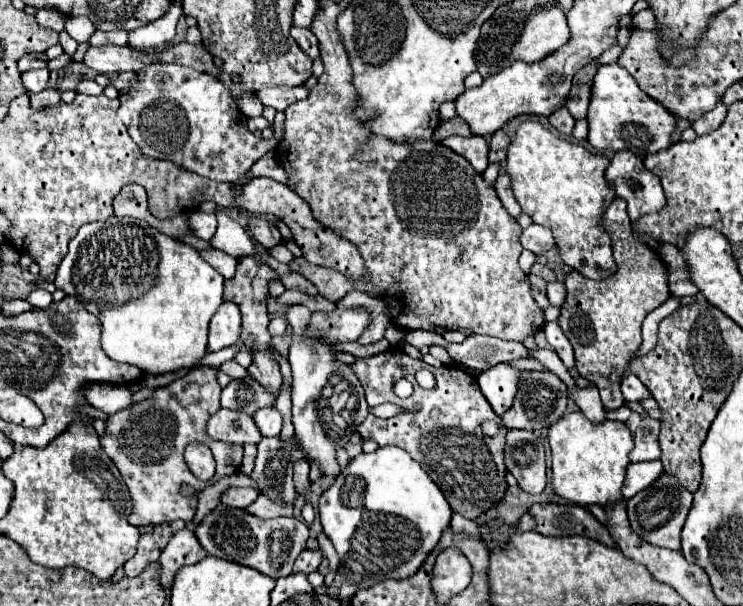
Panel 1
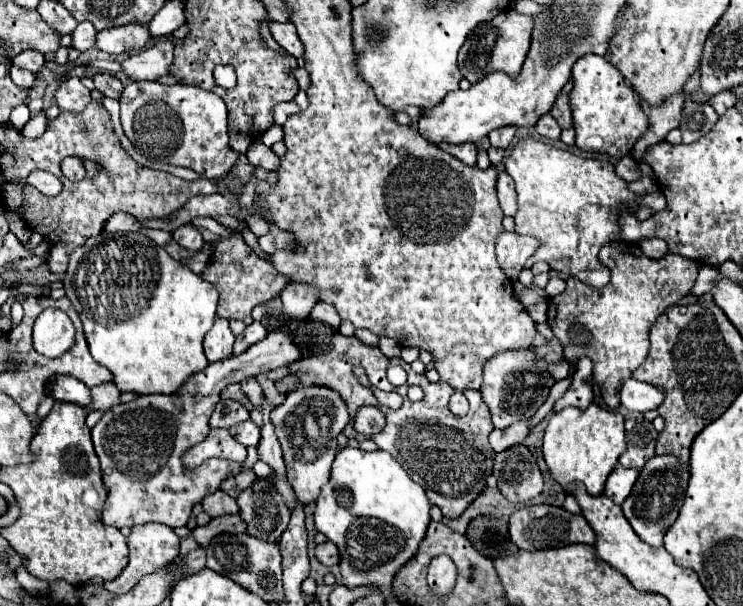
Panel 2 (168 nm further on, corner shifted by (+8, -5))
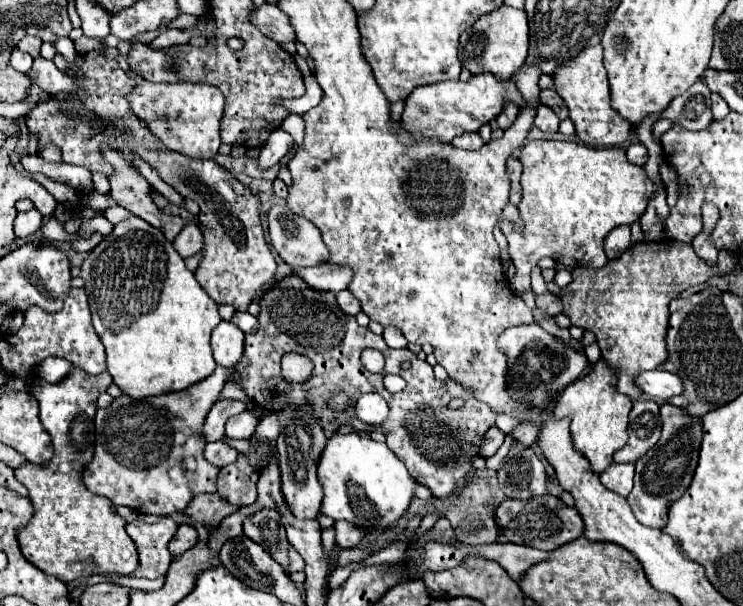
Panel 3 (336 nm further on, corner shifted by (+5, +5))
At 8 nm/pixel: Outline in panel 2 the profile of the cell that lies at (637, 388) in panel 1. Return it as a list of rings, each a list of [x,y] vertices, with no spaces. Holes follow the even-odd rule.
[[[634,378],[626,380],[620,388],[620,404],[632,412],[656,410],[660,406],[662,398],[664,398],[662,390],[656,390],[656,386],[638,382]]]

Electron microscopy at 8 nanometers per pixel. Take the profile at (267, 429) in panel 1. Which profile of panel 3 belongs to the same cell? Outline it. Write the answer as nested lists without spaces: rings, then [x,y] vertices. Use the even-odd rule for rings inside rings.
[[[245,410],[227,420],[225,436],[227,438],[251,438],[255,426],[257,426],[257,418],[249,410]]]

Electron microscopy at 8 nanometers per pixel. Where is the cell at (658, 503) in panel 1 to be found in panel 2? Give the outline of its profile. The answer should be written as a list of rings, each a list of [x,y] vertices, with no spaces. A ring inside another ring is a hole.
[[[654,456],[646,466],[640,470],[640,476],[634,484],[632,494],[626,498],[622,504],[622,512],[634,532],[650,546],[660,548],[664,546],[662,538],[666,530],[674,524],[678,518],[678,510],[682,508],[684,496],[686,496],[686,486],[688,486],[688,468],[678,466],[678,458],[666,458],[666,456]]]

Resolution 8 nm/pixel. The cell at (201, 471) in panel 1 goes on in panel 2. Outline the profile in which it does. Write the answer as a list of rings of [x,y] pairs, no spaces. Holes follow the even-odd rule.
[[[216,428],[216,430],[210,430],[210,434],[206,436],[204,442],[186,450],[186,454],[182,456],[182,464],[186,470],[194,470],[204,460],[214,458],[214,456],[242,462],[246,458],[246,446],[242,446],[228,430]]]

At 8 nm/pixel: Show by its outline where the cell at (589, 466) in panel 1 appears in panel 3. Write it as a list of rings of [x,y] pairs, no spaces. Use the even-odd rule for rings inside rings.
[[[597,360],[591,364],[587,376],[569,384],[557,400],[555,416],[563,418],[569,416],[571,420],[571,436],[575,448],[589,458],[591,468],[595,474],[605,470],[613,464],[613,454],[625,446],[627,442],[627,428],[629,428],[629,412],[631,412],[631,398],[617,392],[617,372],[605,362]]]

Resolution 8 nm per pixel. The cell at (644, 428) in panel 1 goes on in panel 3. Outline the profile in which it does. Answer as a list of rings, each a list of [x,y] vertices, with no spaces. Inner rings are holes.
[[[641,398],[633,402],[629,416],[629,440],[615,452],[615,462],[637,462],[647,450],[651,450],[661,436],[659,404],[651,398]]]

